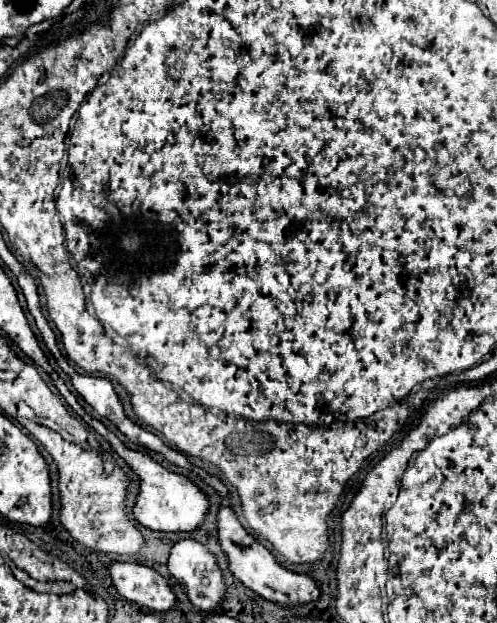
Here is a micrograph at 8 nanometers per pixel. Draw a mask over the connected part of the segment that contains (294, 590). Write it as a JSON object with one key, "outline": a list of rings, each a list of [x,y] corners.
{"outline":[[[220,506],[216,520],[218,520],[218,542],[228,558],[228,568],[246,588],[254,590],[256,594],[264,596],[266,600],[272,600],[272,602],[278,602],[284,606],[306,604],[306,602],[318,600],[318,596],[320,596],[318,584],[310,576],[294,574],[294,572],[282,568],[276,562],[276,558],[244,530],[244,526],[238,522],[238,518],[230,510],[230,506]]]}

